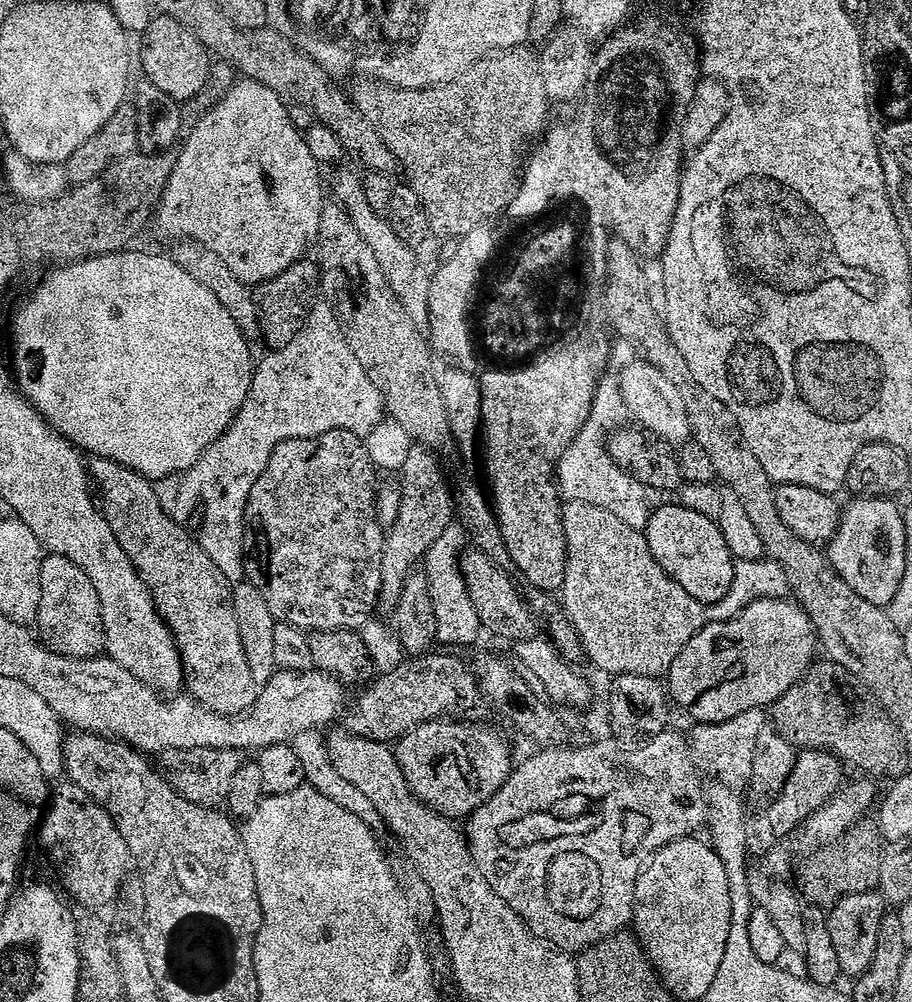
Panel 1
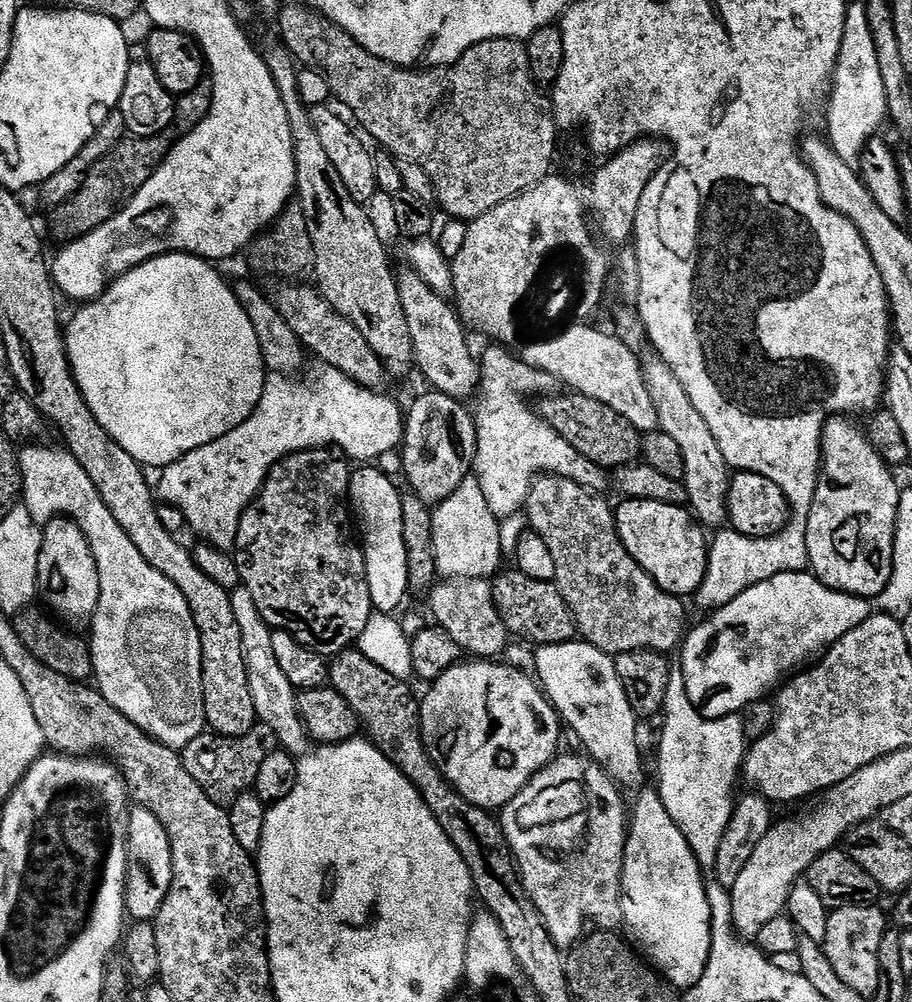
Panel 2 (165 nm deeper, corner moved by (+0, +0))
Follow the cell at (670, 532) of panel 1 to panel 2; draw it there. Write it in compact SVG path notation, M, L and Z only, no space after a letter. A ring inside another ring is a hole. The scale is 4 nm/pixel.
M649 499L624 500L615 509L616 529L619 530L619 537L631 557L647 573L651 574L654 582L662 590L681 598L691 597L702 586L702 578L706 574L708 565L709 541L704 540L705 529L694 519L687 507L678 504L667 504L666 502L653 502Z

